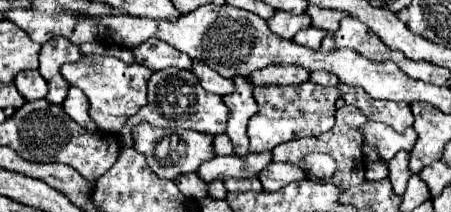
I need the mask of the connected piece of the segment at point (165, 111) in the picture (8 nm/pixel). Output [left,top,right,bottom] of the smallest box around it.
[120,69,228,147]

